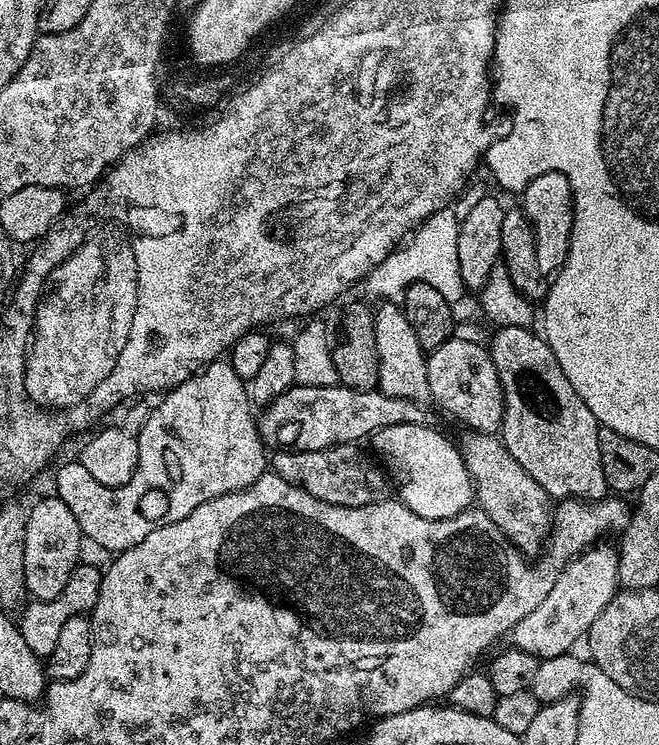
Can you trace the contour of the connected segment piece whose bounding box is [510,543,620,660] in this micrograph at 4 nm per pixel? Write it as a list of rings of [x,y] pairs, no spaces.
[[[603,544],[581,552],[560,571],[560,577],[554,582],[554,586],[550,586],[550,594],[546,594],[546,598],[542,598],[542,602],[538,606],[534,606],[534,610],[530,610],[530,614],[526,614],[526,618],[522,618],[522,622],[518,622],[512,627],[511,647],[526,650],[526,654],[534,654],[541,660],[545,660],[571,653],[575,649],[572,647],[579,640],[583,641],[587,637],[588,631],[592,629],[594,618],[598,618],[598,614],[602,614],[602,610],[606,610],[606,606],[615,598],[620,588],[620,579],[618,578],[620,553],[613,545],[611,548],[610,545]]]

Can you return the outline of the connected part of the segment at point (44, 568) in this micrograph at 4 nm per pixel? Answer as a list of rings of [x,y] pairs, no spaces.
[[[49,494],[45,500],[37,502],[33,508],[27,509],[26,522],[26,586],[29,597],[38,600],[53,600],[66,590],[66,582],[70,582],[76,565],[81,563],[80,540],[82,533],[78,526],[78,518],[70,511],[70,506],[62,502],[59,496]]]

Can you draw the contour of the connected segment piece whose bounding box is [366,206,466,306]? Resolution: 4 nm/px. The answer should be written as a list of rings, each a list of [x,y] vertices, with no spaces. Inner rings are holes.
[[[449,206],[434,213],[429,220],[420,225],[418,231],[407,243],[397,247],[395,252],[391,252],[367,276],[366,285],[368,284],[369,290],[374,295],[384,296],[380,298],[396,302],[403,297],[405,290],[412,283],[422,282],[434,286],[435,290],[438,290],[438,293],[442,294],[450,305],[459,305],[459,300],[466,295],[466,289],[462,282],[462,270],[458,266],[458,234],[460,233],[461,217],[458,212],[456,216],[454,209],[455,207]]]

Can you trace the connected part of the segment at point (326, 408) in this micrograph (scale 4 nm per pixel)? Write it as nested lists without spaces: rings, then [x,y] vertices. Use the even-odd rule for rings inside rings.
[[[339,383],[330,386],[306,386],[296,384],[286,394],[279,396],[275,402],[267,405],[259,413],[258,423],[260,436],[265,445],[274,445],[280,450],[320,451],[323,448],[336,447],[339,444],[356,444],[367,441],[373,432],[386,426],[395,424],[428,424],[427,407],[421,406],[414,400],[403,400],[402,398],[390,398],[385,392],[379,390],[364,391],[362,389],[343,387]]]

